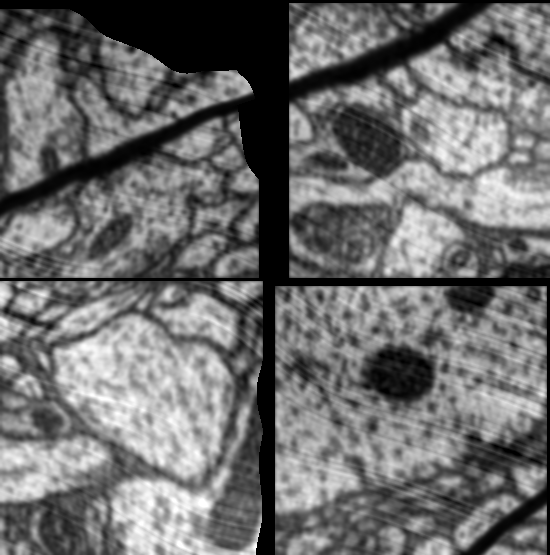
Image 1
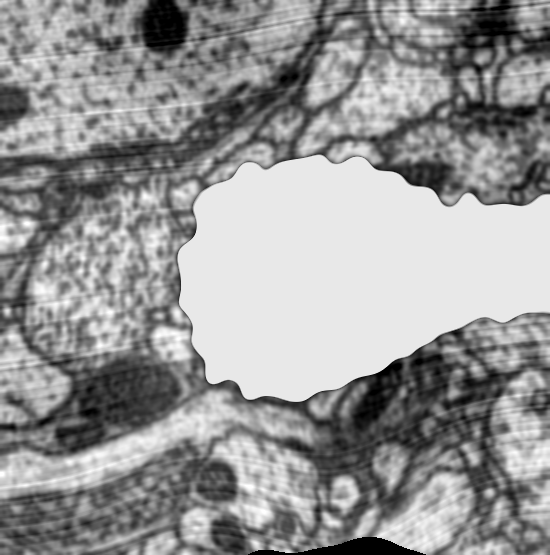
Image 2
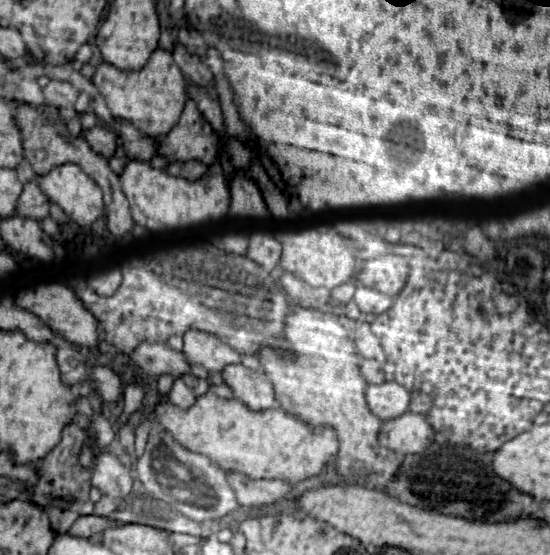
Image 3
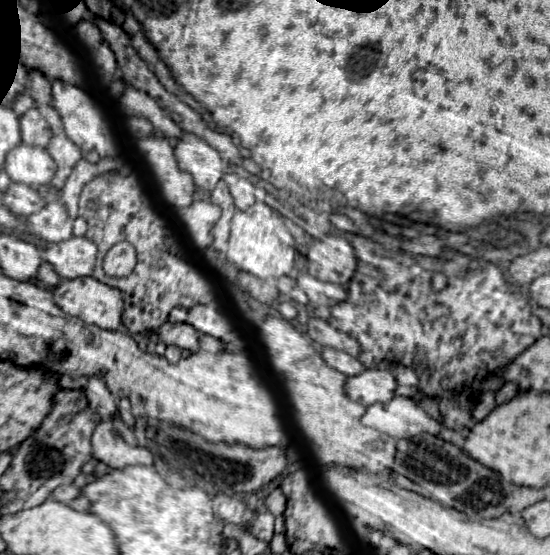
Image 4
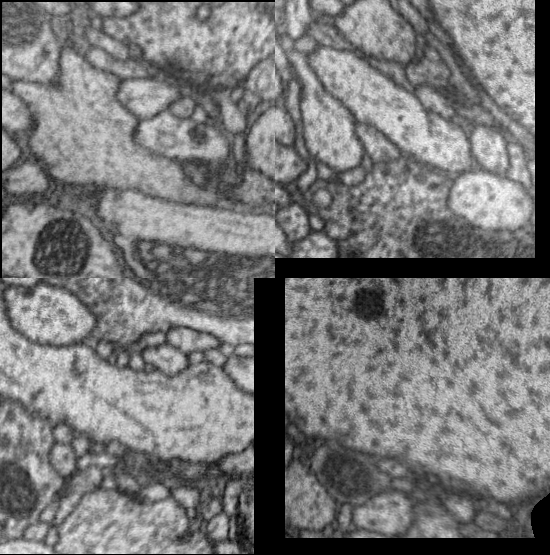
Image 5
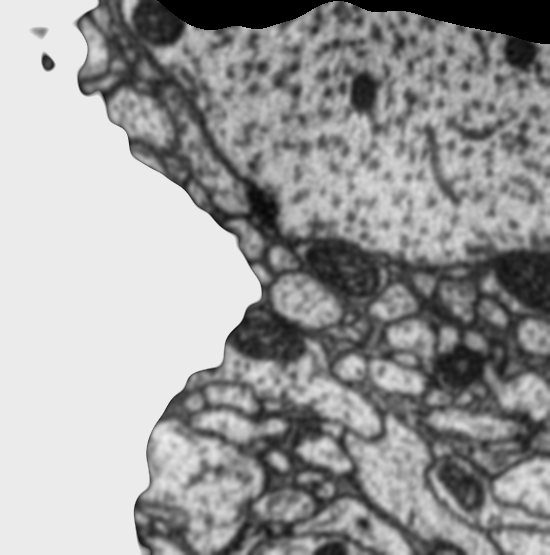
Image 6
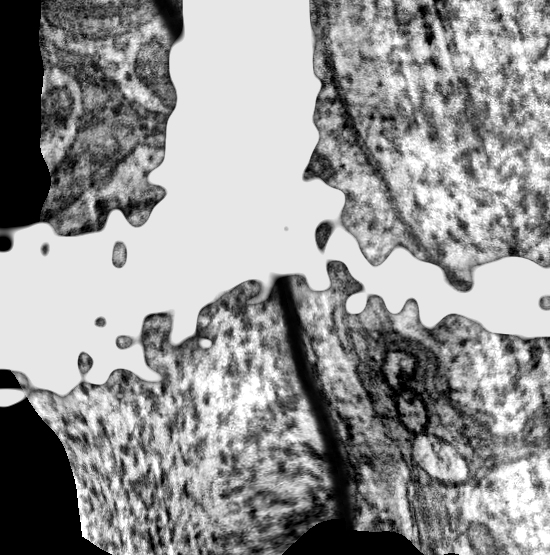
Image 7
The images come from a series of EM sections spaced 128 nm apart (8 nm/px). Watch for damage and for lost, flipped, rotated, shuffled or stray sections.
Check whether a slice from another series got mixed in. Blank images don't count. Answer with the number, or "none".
7

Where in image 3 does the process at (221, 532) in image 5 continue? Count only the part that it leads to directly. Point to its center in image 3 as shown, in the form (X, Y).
(217, 554)

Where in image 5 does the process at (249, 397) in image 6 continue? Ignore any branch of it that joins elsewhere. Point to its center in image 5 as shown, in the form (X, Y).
(186, 339)

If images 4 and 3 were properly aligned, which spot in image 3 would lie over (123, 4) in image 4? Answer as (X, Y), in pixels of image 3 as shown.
(194, 43)

